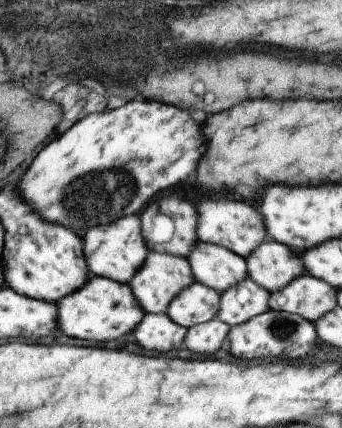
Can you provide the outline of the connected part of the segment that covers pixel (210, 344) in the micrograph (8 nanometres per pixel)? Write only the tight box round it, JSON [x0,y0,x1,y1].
[185,317,231,355]

